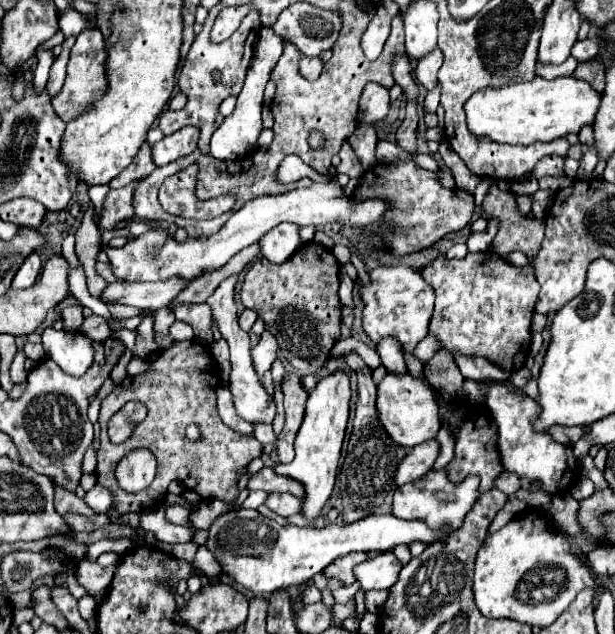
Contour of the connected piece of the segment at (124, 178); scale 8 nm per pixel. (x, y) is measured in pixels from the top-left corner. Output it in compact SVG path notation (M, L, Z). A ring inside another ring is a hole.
M143 144L143 148L139 150L139 156L131 162L131 166L127 166L117 178L113 178L113 180L109 182L109 186L111 186L111 188L123 188L123 186L127 186L129 182L147 178L153 170L155 170L155 164L153 164L153 160L151 160L151 148L149 148L149 144Z

